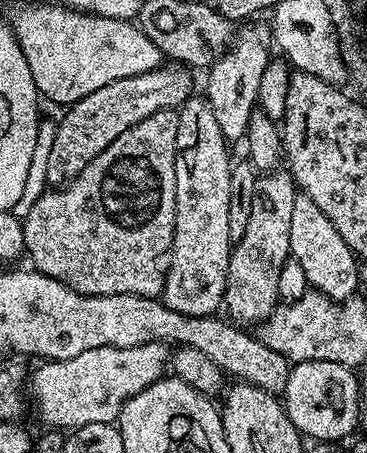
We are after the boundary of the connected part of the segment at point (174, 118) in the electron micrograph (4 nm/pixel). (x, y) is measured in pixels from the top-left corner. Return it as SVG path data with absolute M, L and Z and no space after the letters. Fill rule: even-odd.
M173 109L158 110L149 117L143 118L125 133L114 138L94 162L90 162L73 180L63 186L53 187L52 192L44 192L28 208L28 217L23 217L24 251L27 259L32 259L31 267L35 271L46 274L58 282L62 282L70 290L83 296L113 296L114 294L134 294L135 296L159 297L164 290L164 274L166 271L162 261L169 255L172 246L172 235L176 229L176 183L174 182L174 162L176 161L176 139L178 138L178 115Z

